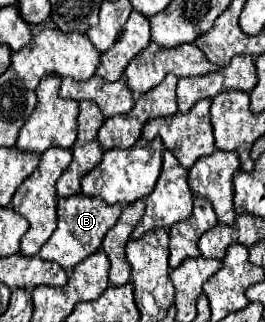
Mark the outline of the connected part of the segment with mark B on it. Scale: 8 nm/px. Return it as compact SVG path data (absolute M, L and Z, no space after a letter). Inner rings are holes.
M74 194L68 198L58 200L58 228L50 236L50 240L40 248L40 258L48 262L62 264L64 270L74 268L78 262L82 262L86 256L98 252L102 246L104 234L118 222L122 212L120 204L108 206L100 198L88 198L84 194Z

